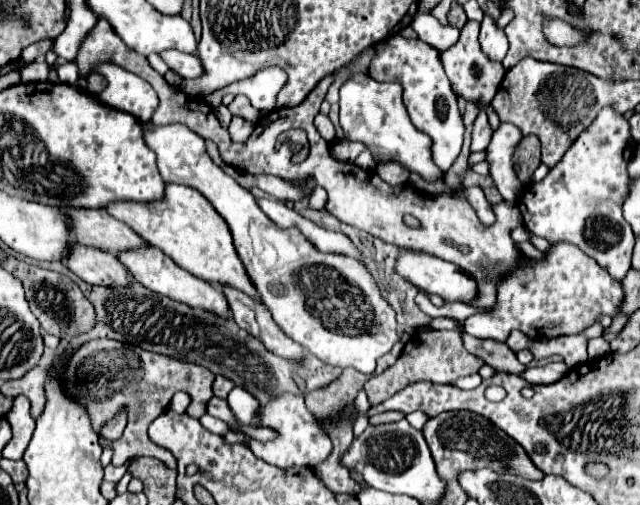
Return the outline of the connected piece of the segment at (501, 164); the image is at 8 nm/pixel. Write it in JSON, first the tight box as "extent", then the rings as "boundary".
{"extent":[486,123,522,201],"boundary":[[[502,123],[498,131],[494,131],[490,145],[486,147],[486,161],[490,165],[490,177],[506,201],[516,201],[516,195],[522,187],[514,173],[512,153],[516,145],[522,141],[522,133],[512,123]]]}

